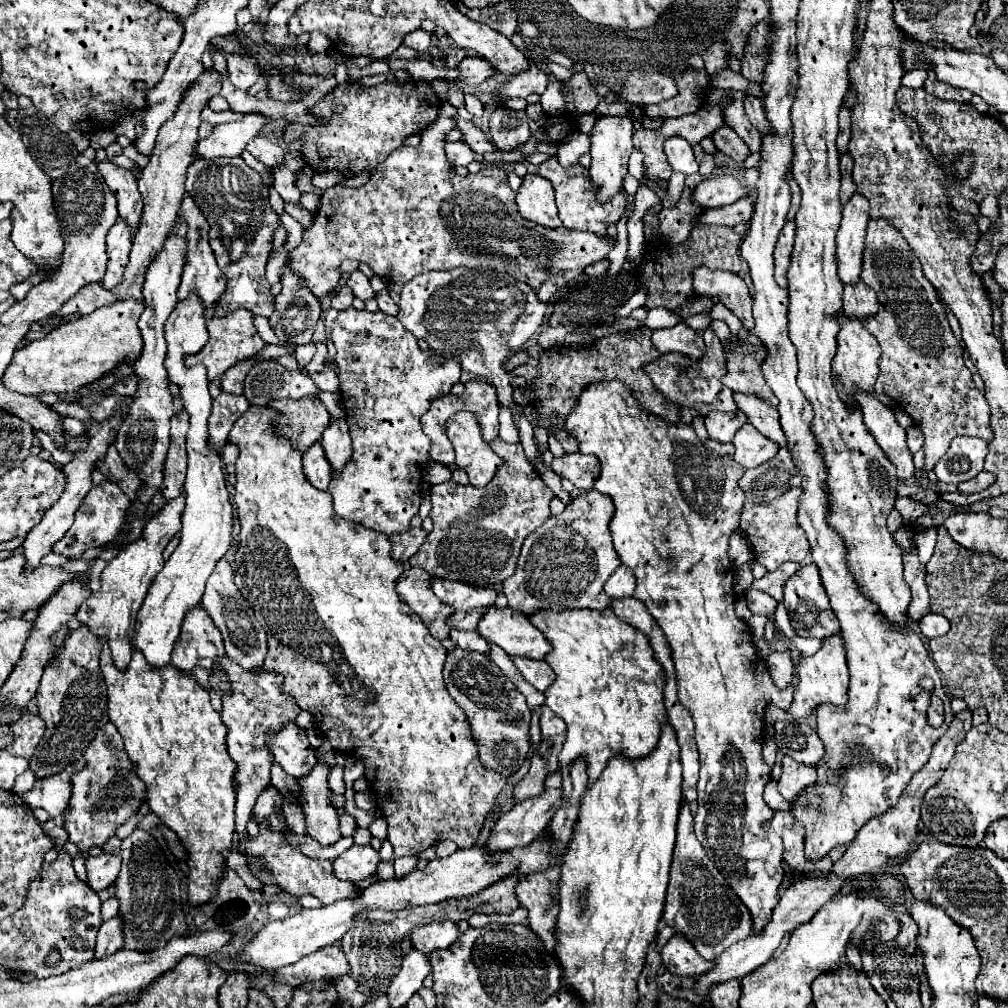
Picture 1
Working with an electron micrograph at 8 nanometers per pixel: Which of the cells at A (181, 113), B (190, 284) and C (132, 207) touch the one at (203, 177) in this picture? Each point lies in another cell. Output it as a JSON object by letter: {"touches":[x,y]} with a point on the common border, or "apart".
{"A":{"touches":[184,185]},"B":{"touches":[210,247]},"C":"apart"}

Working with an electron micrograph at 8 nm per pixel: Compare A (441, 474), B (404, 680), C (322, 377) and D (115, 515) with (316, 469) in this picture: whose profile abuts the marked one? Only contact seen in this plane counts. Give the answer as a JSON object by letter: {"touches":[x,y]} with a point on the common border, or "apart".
{"A":"apart","B":{"touches":[307,478]},"C":"apart","D":"apart"}

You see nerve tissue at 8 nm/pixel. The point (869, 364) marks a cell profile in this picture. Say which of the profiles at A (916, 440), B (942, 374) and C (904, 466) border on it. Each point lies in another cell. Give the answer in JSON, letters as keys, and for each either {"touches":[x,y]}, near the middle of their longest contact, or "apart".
{"A":"apart","B":{"touches":[879,348]},"C":{"touches":[863,390]}}

